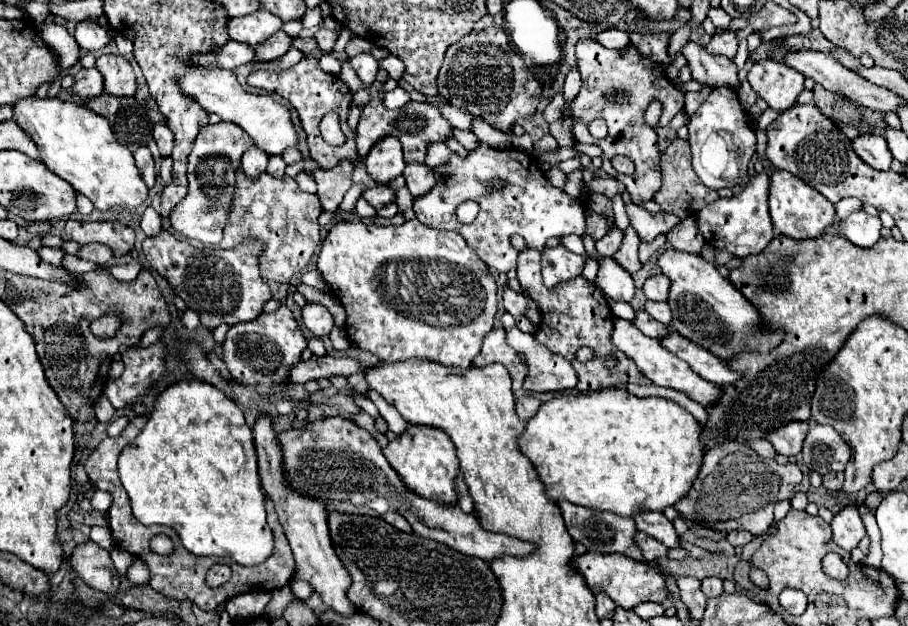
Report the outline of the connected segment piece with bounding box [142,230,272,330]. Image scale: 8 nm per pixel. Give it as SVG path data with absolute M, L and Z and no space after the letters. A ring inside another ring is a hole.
M168 230L142 242L142 250L150 266L168 280L174 292L200 316L200 324L208 330L214 330L220 324L232 326L254 320L262 314L264 304L272 300L270 286L260 278L258 270L258 258L264 248L266 244L256 238L240 242L232 250L194 248L188 242L176 240Z

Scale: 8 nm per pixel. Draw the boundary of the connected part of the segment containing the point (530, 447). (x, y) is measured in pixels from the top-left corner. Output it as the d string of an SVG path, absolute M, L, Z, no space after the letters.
M606 388L594 394L564 394L540 406L520 436L520 450L526 454L554 502L566 498L572 504L594 510L608 510L620 516L634 516L638 510L664 510L686 496L702 466L702 426L680 404L666 398L638 398L624 388Z

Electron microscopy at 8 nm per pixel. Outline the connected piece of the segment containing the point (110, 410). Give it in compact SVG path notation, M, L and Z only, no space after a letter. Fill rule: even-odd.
M102 394L100 398L98 398L98 402L96 402L96 408L94 408L94 412L96 412L96 418L98 418L98 422L110 422L112 418L114 418L114 406L110 406L110 400Z

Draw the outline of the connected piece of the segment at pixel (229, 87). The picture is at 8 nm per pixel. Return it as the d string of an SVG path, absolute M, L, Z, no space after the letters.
M186 70L186 74L176 78L176 82L180 90L186 96L194 98L208 114L218 114L222 120L234 122L244 128L256 142L256 146L262 148L266 154L282 154L284 148L296 146L298 138L290 122L288 110L282 104L274 102L270 94L244 92L232 70Z

